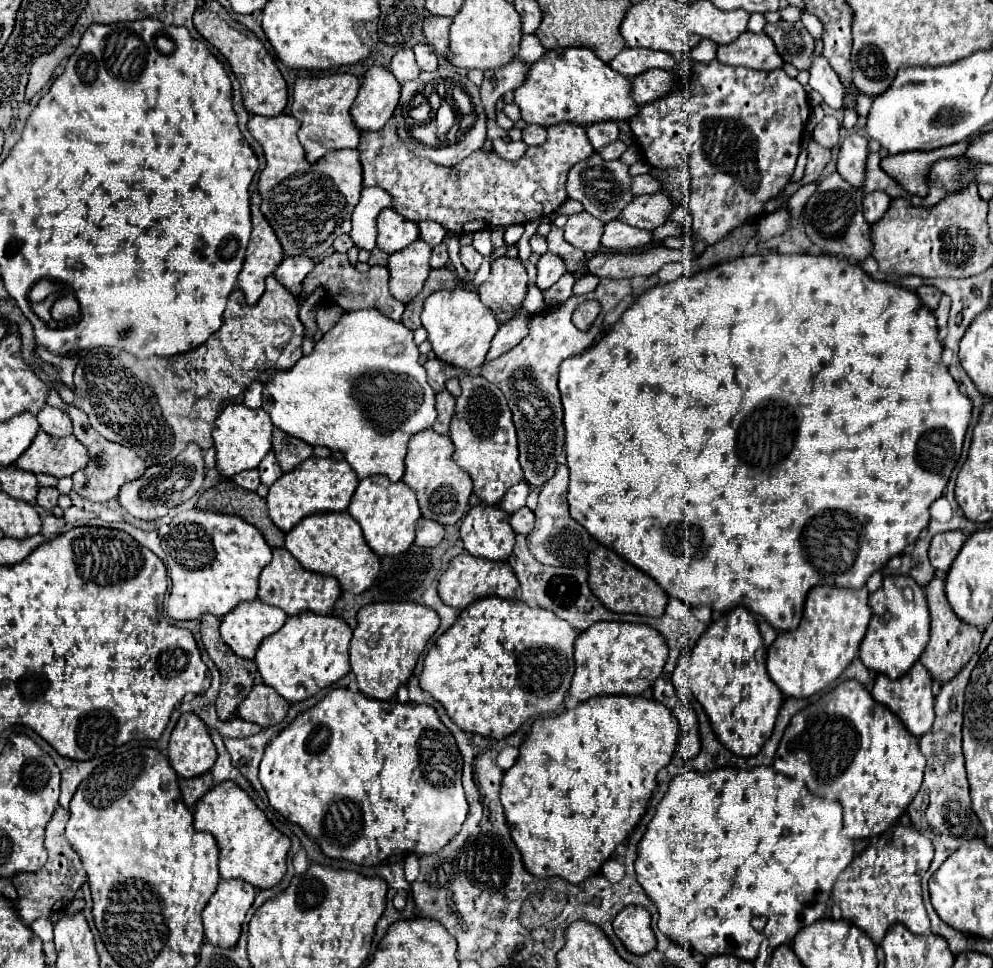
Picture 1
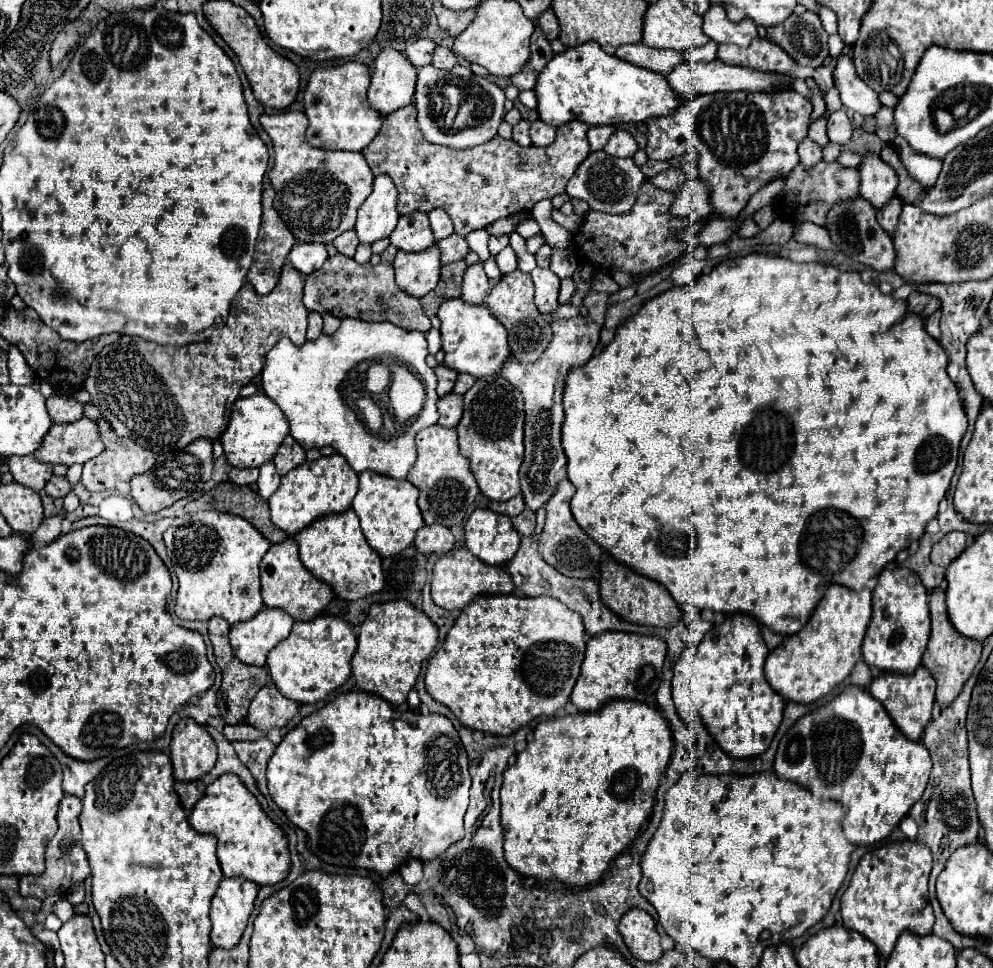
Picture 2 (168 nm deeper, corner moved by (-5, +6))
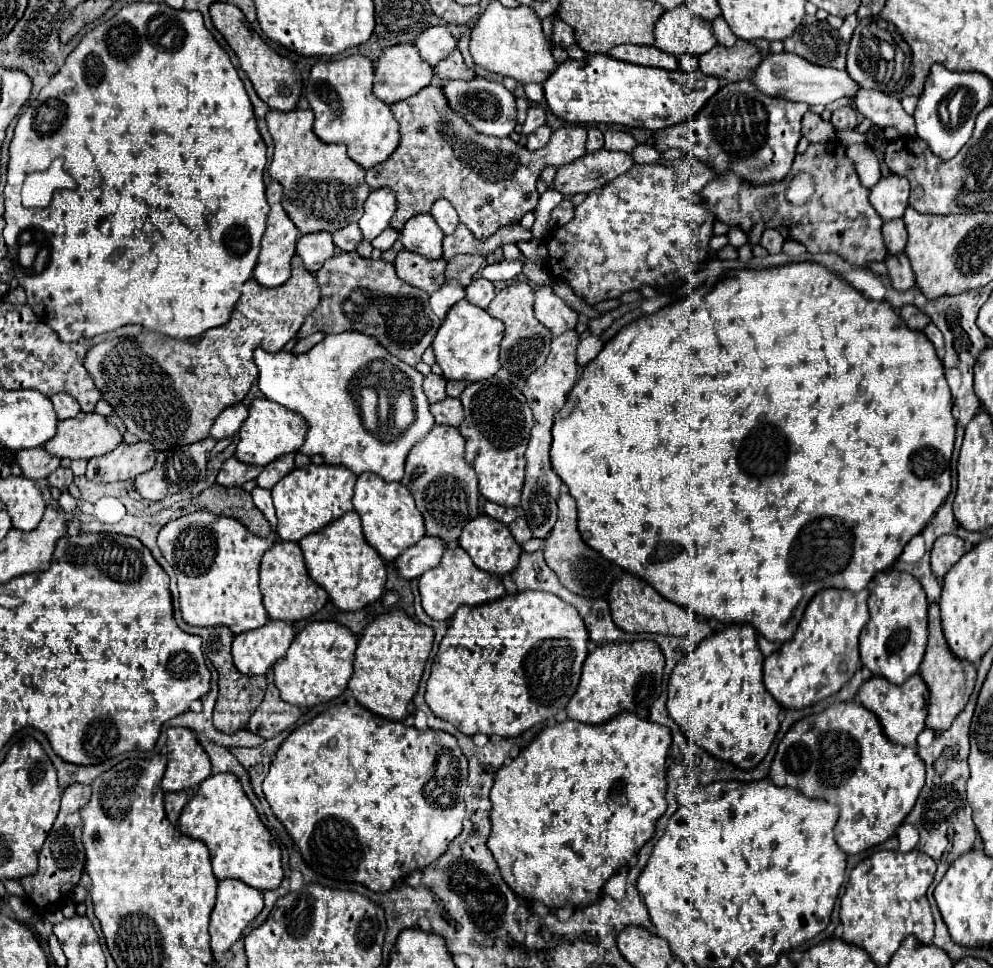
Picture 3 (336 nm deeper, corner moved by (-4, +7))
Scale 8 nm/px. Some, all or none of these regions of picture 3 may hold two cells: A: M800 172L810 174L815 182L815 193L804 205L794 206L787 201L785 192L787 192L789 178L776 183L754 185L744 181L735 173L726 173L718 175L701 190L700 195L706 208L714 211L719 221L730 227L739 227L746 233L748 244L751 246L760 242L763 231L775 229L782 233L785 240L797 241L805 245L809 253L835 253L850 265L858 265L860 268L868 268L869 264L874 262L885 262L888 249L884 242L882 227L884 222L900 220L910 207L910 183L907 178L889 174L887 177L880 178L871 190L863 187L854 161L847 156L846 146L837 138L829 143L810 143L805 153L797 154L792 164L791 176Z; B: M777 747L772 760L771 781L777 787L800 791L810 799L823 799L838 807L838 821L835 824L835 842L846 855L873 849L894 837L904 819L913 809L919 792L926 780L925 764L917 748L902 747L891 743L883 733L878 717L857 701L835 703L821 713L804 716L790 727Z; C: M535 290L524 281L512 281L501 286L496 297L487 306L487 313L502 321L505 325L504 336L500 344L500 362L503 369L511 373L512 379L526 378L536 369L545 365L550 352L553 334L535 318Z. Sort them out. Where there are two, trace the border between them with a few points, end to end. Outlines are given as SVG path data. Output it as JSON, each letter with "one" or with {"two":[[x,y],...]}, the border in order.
{"A":{"two":[[870,190],[867,199],[883,222]]},"B":"one","C":"one"}

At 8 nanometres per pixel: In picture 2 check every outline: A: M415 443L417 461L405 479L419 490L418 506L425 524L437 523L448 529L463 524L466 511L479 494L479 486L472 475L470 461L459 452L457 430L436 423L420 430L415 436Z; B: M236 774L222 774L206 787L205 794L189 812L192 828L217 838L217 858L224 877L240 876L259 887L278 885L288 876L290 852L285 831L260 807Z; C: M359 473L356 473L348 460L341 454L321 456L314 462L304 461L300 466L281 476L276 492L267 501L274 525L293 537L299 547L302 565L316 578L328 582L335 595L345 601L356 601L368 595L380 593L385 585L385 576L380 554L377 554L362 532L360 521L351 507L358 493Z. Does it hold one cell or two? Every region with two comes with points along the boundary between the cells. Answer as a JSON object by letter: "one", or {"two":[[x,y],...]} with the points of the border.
{"A":"one","B":"one","C":{"two":[[350,507],[343,511],[317,517],[292,536]]}}

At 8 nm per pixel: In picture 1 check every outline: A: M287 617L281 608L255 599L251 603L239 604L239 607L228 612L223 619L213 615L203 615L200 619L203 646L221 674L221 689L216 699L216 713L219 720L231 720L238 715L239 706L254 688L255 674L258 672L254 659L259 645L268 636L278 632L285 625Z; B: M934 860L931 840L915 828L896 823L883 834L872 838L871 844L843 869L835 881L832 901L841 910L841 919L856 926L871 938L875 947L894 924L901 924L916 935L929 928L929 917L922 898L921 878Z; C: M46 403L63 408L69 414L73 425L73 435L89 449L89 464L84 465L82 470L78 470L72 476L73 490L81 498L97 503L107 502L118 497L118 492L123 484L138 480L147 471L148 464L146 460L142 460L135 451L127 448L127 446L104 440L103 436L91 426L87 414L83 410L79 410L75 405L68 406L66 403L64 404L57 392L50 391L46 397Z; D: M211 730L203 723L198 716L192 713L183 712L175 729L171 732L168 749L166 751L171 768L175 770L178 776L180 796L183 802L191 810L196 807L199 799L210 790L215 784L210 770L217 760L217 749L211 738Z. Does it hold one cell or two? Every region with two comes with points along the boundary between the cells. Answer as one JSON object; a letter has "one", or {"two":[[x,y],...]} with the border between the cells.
{"A":{"two":[[220,619],[219,633],[221,639],[239,657],[253,660]]},"B":"one","C":"one","D":{"two":[[209,772],[207,771],[195,777],[179,778]]}}

